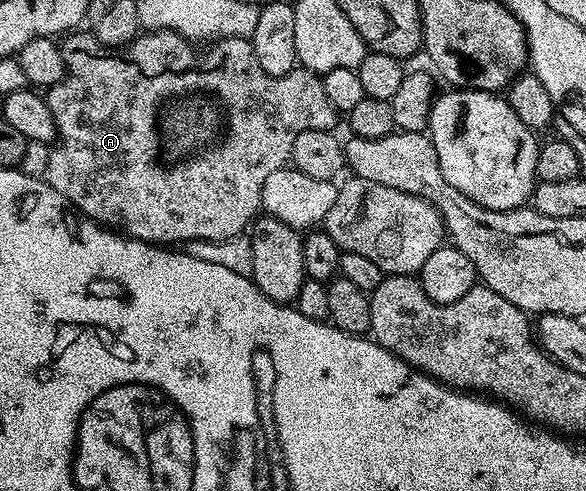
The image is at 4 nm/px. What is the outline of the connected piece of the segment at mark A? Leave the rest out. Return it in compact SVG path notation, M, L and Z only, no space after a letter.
M172 30L141 33L126 46L113 52L90 32L72 32L63 39L64 79L47 91L48 107L54 116L58 141L51 147L46 181L85 218L130 238L149 244L187 244L195 240L226 240L239 238L251 227L260 210L260 190L273 172L285 169L292 161L294 140L307 130L332 130L338 111L326 100L326 88L321 75L312 70L297 68L286 76L270 76L262 72L262 64L252 55L252 44L246 38L221 38L213 41L200 62L200 54L189 39Z

